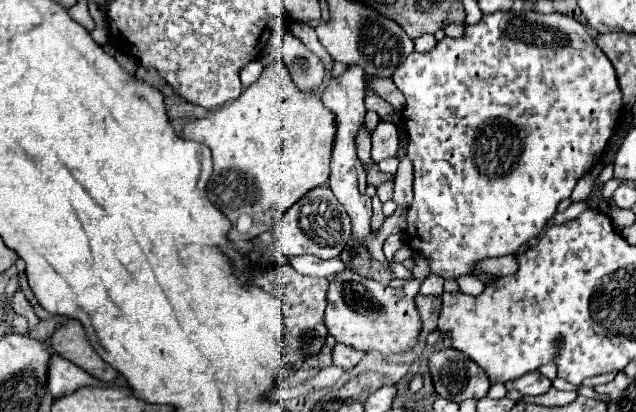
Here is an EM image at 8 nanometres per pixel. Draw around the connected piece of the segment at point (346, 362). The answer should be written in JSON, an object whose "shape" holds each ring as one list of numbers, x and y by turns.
{"shape":[[335,344,335,348,333,348,333,364,343,370,357,366,361,358,363,358,363,352,357,352,355,348,349,348,343,344]]}

